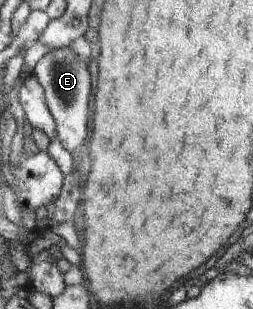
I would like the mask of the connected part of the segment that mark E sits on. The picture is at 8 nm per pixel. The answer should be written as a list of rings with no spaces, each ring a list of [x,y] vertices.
[[[69,47],[54,49],[37,62],[33,72],[43,87],[46,105],[56,122],[56,136],[69,152],[81,150],[87,138],[87,112],[91,83],[88,67],[79,62]]]

